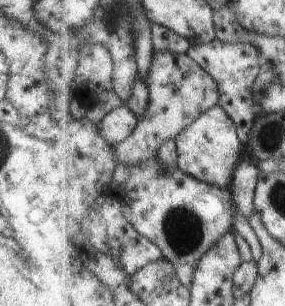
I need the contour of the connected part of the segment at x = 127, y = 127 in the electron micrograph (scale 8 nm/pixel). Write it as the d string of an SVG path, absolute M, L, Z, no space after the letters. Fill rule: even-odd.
M126 104L111 112L100 123L100 128L105 138L113 145L118 146L138 130L140 123L141 117L130 108L129 104Z

